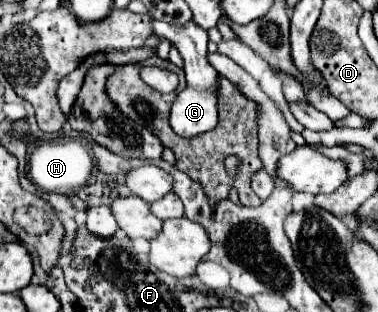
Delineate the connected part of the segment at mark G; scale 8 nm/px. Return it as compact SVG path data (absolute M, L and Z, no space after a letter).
M154 21L154 33L170 39L174 43L174 47L180 51L180 55L184 59L186 81L188 81L188 87L182 93L178 93L178 97L172 105L170 127L174 129L176 135L186 137L186 139L196 137L196 135L206 133L206 131L212 131L216 127L216 121L218 121L218 113L216 113L216 79L218 79L218 73L206 61L206 53L208 53L206 31L200 29L200 25L196 25L194 21L188 21L184 25L180 25L180 23L168 25L166 21Z

